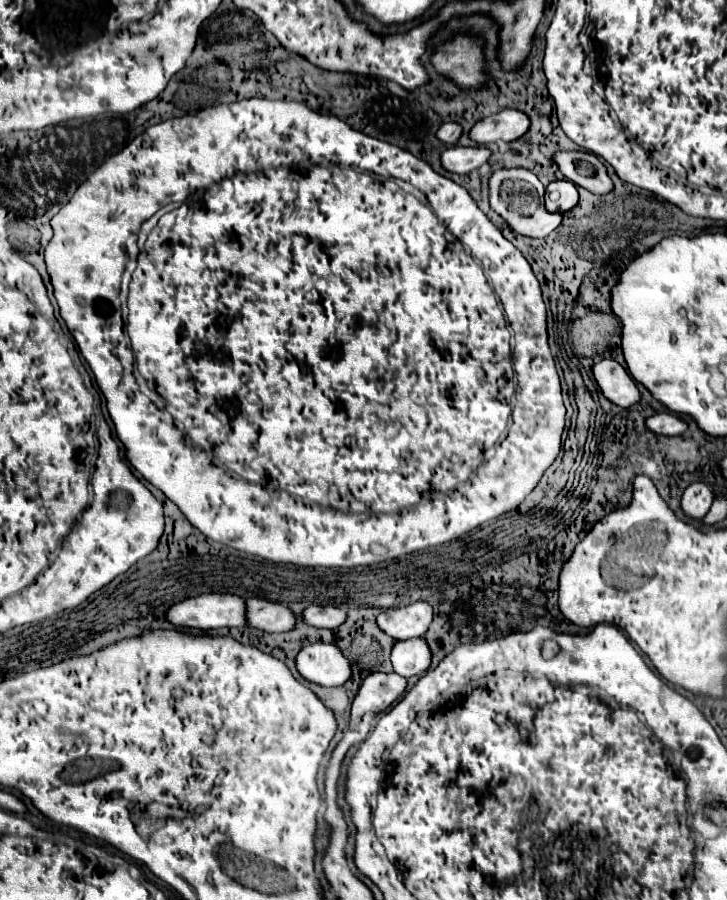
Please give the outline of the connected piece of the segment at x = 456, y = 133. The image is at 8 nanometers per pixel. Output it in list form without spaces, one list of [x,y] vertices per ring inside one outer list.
[[[448,122],[448,124],[442,124],[442,126],[440,126],[440,130],[438,130],[436,136],[438,136],[442,142],[446,142],[446,144],[456,144],[462,134],[464,134],[464,128],[462,128],[460,124]]]

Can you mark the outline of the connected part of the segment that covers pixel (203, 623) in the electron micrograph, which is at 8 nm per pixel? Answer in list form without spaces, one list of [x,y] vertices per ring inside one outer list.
[[[202,594],[174,604],[166,614],[172,624],[196,630],[246,626],[246,602],[236,594]]]

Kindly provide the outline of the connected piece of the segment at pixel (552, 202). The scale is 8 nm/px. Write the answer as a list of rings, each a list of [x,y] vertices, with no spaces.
[[[556,180],[546,186],[546,208],[550,212],[568,212],[578,204],[578,188],[570,180]]]

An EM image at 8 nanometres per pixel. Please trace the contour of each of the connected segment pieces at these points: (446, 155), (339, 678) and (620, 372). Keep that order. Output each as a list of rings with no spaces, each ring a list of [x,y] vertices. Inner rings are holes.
[[[456,146],[440,154],[442,166],[456,174],[470,174],[472,170],[482,168],[484,164],[488,164],[490,156],[492,156],[492,150],[486,146],[476,146],[476,148]]]
[[[318,642],[304,646],[296,658],[298,672],[322,686],[340,686],[352,676],[352,664],[334,642]]]
[[[610,358],[600,360],[598,364],[592,366],[592,372],[598,382],[600,392],[614,404],[628,408],[628,406],[640,402],[638,384],[626,372],[626,368],[622,364],[618,364],[616,360],[610,360]]]

